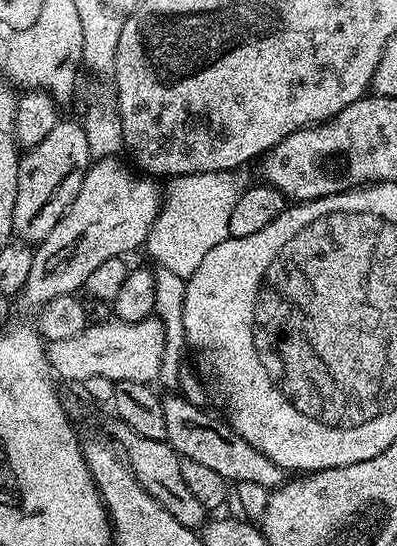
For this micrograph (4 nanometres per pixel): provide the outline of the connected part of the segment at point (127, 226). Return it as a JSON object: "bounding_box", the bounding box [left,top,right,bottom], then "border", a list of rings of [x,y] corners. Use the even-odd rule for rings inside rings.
{"bounding_box":[23,157,160,305],"border":[[[101,157],[90,166],[67,213],[43,242],[36,244],[23,290],[27,302],[43,305],[55,297],[80,292],[87,277],[91,277],[103,261],[128,256],[128,251],[144,244],[160,206],[159,187],[153,184],[156,182],[152,178],[142,177],[136,170],[128,171],[119,160]]]}

